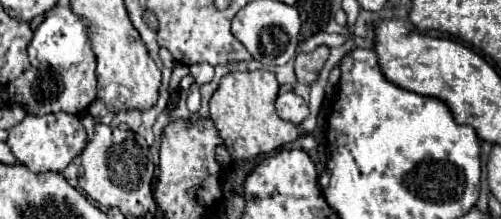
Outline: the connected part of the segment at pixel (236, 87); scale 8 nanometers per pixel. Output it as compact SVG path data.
M232 71L220 79L218 89L210 99L210 119L214 121L224 145L234 161L248 161L256 155L270 153L280 145L298 139L300 131L294 123L282 121L276 115L274 101L278 97L278 81L272 71Z

